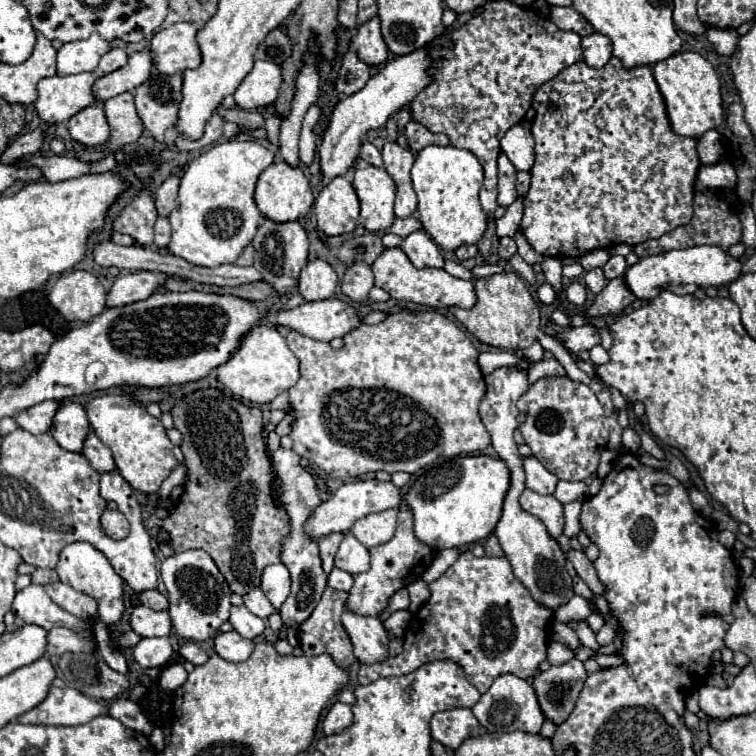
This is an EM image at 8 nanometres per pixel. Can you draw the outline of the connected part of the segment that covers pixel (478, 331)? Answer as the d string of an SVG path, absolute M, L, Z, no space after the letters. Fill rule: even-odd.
M500 273L500 275L492 275L492 277L484 277L484 279L476 279L476 295L478 301L472 309L450 309L450 313L480 341L486 343L490 347L500 347L500 349L520 349L526 351L534 339L538 339L545 351L550 351L553 356L564 367L568 377L574 381L582 381L586 383L594 395L598 397L598 401L602 403L606 415L612 415L614 405L610 399L610 393L606 391L604 385L600 385L600 381L590 379L584 371L580 371L574 363L571 355L566 348L554 337L544 333L540 327L540 309L536 305L536 301L532 299L532 295L528 293L524 281L516 275L516 273Z

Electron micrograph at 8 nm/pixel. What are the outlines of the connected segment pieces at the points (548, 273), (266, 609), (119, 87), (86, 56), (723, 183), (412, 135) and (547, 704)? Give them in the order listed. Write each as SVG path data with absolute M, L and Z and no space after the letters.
M546 257L544 263L542 263L542 271L544 271L544 277L546 281L552 285L552 289L556 291L556 295L560 297L562 295L562 263L560 259L554 259L554 257Z
M260 587L250 589L242 599L244 599L246 609L248 609L250 613L254 613L254 615L258 615L258 617L262 617L262 619L268 619L268 617L276 611L276 609L272 607L272 603L266 599L266 595L262 593L262 589L260 589Z
M144 49L140 53L130 55L128 63L124 67L120 67L118 71L98 77L92 87L92 95L94 95L96 103L104 103L114 95L132 91L138 85L142 85L150 77L152 59L154 59L154 53L150 49Z
M92 35L84 41L70 41L58 49L58 75L74 75L74 73L92 73L100 61L100 57L110 51L110 43L100 39L100 35Z
M730 163L702 165L697 175L695 190L734 189L736 187L736 169Z
M410 121L406 125L406 141L412 151L422 151L428 145L448 145L450 143L446 135L432 133L424 125L420 125L418 121Z
M572 659L564 665L554 665L532 679L546 719L552 719L556 725L568 719L586 677L588 673L584 669L584 663L580 659Z

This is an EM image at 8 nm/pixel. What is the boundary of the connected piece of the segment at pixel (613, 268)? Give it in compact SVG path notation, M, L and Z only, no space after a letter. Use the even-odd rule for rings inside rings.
M614 255L614 257L610 257L610 261L604 265L604 273L606 273L608 279L622 277L624 271L626 271L626 267L628 267L628 265L626 265L626 259L620 257L620 255ZM616 271L618 271L618 275L616 275Z

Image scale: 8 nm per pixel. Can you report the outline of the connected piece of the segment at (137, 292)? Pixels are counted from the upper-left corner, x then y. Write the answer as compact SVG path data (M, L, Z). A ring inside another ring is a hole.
M136 271L130 275L122 275L114 281L112 289L108 291L106 307L122 307L128 303L148 299L166 279L168 275L152 271Z

